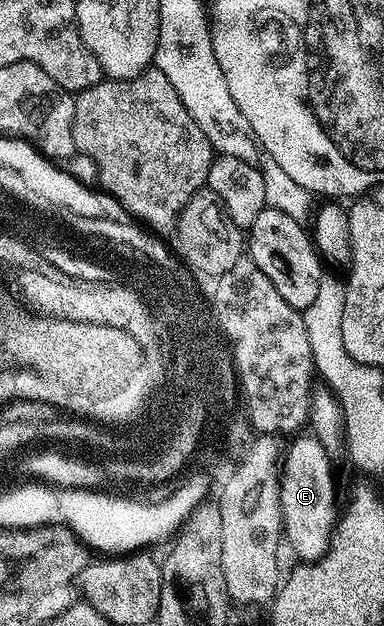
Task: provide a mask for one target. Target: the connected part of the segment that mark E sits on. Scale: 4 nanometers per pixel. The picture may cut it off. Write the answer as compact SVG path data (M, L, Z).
M313 436L307 438L296 437L291 447L287 450L287 455L283 458L283 475L279 478L279 490L277 486L277 500L281 504L279 514L283 520L282 537L291 545L293 553L303 562L316 562L323 558L331 547L331 537L335 533L335 474L331 471L332 455L327 453L318 440Z

